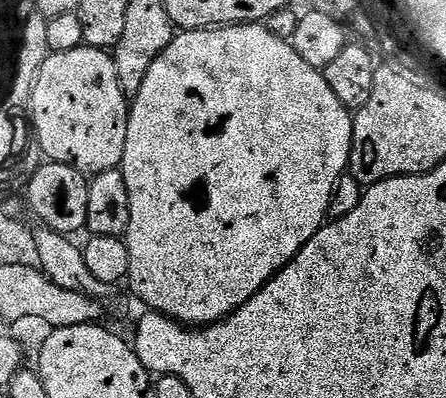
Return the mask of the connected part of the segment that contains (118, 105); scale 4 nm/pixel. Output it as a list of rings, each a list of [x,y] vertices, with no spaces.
[[[86,45],[69,49],[69,53],[50,54],[36,75],[29,102],[31,123],[35,126],[40,149],[47,154],[44,156],[52,163],[64,163],[88,177],[116,170],[122,164],[128,110],[129,96],[121,89],[121,81],[117,81],[114,58],[106,50]]]

